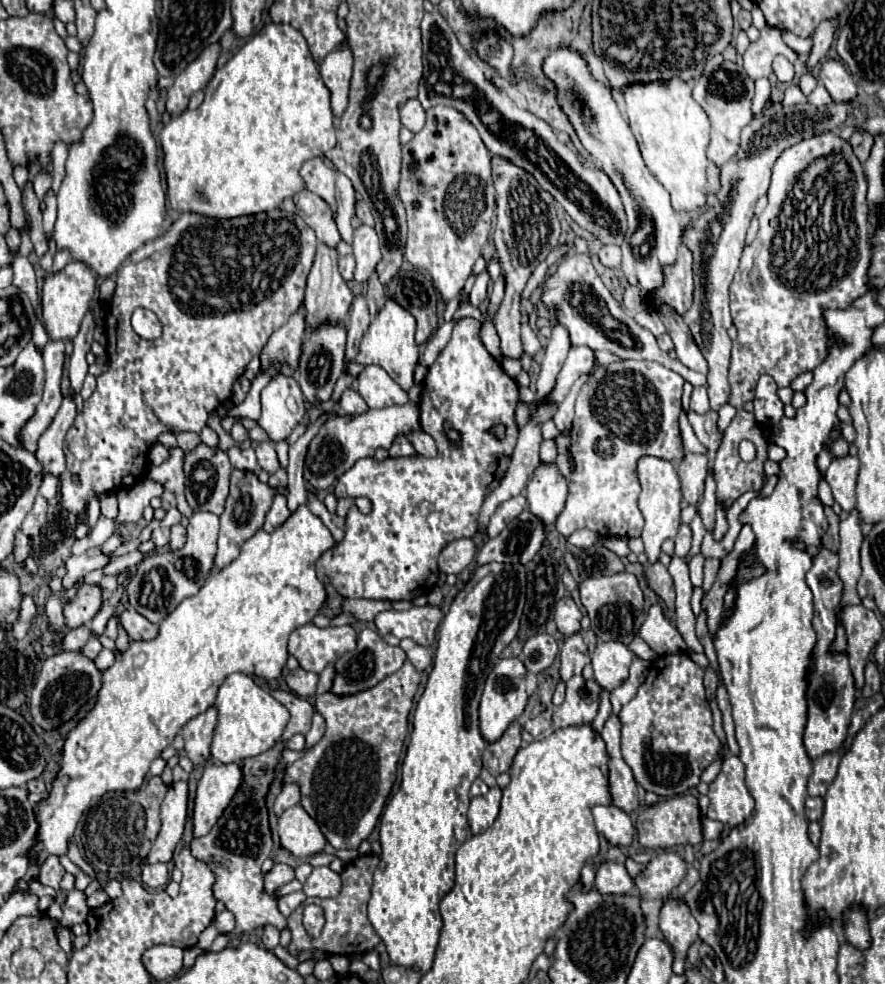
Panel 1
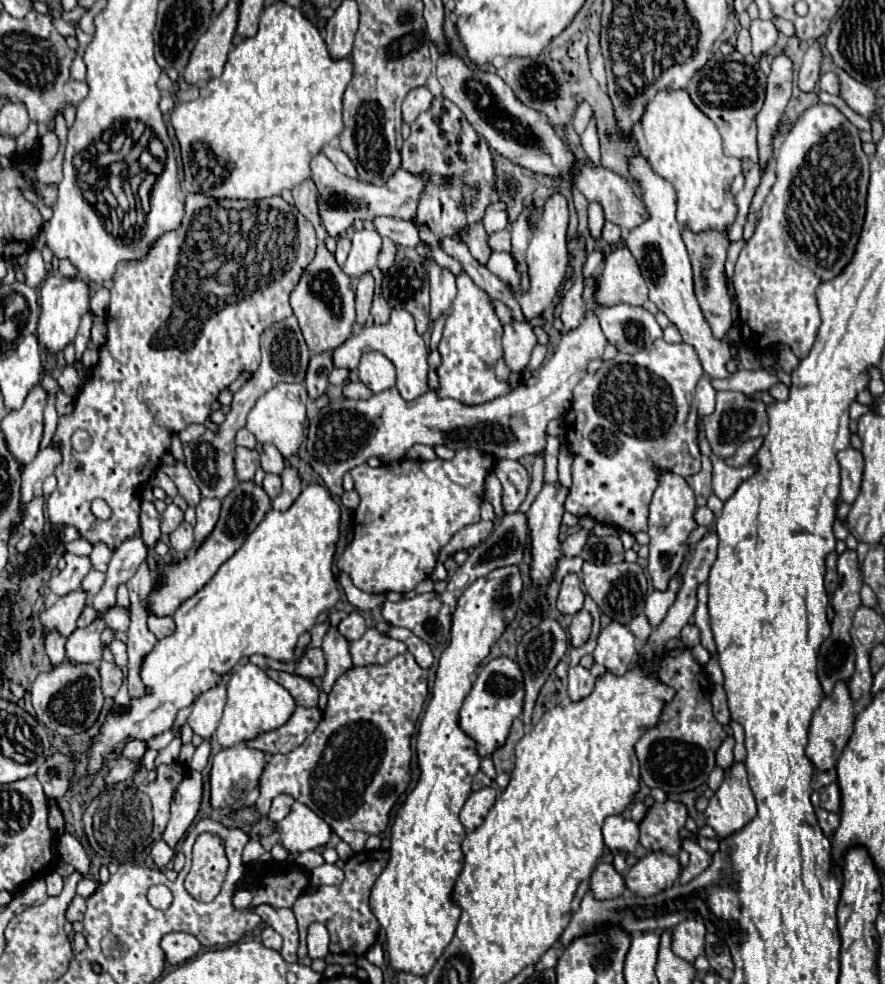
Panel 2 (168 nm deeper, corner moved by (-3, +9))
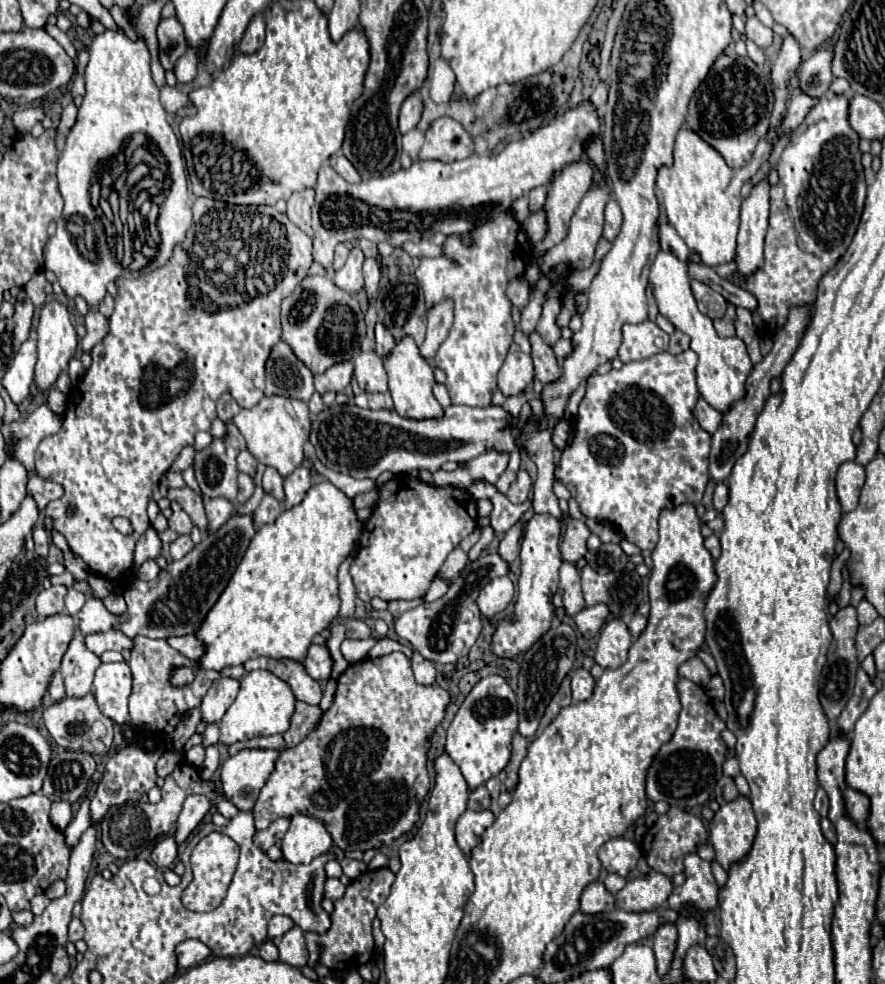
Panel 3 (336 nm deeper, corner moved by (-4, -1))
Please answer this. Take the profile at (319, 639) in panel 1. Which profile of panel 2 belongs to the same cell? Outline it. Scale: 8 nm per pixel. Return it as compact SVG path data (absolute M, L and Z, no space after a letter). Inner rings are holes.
M349 613L339 625L337 625L337 631L347 639L347 641L357 641L363 637L367 625L365 625L365 619L359 615L359 613Z

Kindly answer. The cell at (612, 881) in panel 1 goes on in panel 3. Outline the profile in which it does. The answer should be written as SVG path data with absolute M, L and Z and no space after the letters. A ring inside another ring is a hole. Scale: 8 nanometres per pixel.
M590 883L580 897L580 911L586 915L596 915L614 909L614 895L606 891L604 883Z

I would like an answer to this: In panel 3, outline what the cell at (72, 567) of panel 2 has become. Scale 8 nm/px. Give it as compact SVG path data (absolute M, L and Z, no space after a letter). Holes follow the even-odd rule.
M54 585L54 587L46 589L46 591L42 591L36 597L36 613L38 613L38 617L50 617L50 615L64 613L64 595L66 595L64 585Z

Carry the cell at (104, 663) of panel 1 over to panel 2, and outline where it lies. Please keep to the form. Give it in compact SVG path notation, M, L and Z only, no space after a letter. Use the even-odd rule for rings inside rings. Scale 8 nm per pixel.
M101 661L99 665L99 673L101 673L101 679L103 679L103 695L105 697L115 697L119 687L121 687L121 681L123 681L123 675L119 671L119 667L115 663L105 663Z

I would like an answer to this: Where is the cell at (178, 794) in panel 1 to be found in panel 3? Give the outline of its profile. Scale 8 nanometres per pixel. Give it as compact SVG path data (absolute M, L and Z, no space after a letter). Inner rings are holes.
M190 795L184 801L182 813L178 817L178 829L176 829L176 843L186 841L186 837L196 829L196 825L204 819L204 815L210 811L210 799L204 795Z

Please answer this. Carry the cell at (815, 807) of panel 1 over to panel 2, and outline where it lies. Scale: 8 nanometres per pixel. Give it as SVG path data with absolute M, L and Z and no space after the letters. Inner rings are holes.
M833 783L829 787L823 787L819 791L815 791L811 795L811 801L815 807L823 807L827 811L839 813L839 805L841 805L841 797L839 797L839 787Z

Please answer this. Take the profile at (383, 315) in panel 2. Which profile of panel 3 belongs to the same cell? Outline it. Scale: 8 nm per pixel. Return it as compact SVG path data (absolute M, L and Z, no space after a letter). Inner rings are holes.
M378 323L378 325L376 325L376 353L378 353L382 359L386 359L386 355L394 349L394 345L396 345L394 337L388 333L388 329L386 329L382 323Z

